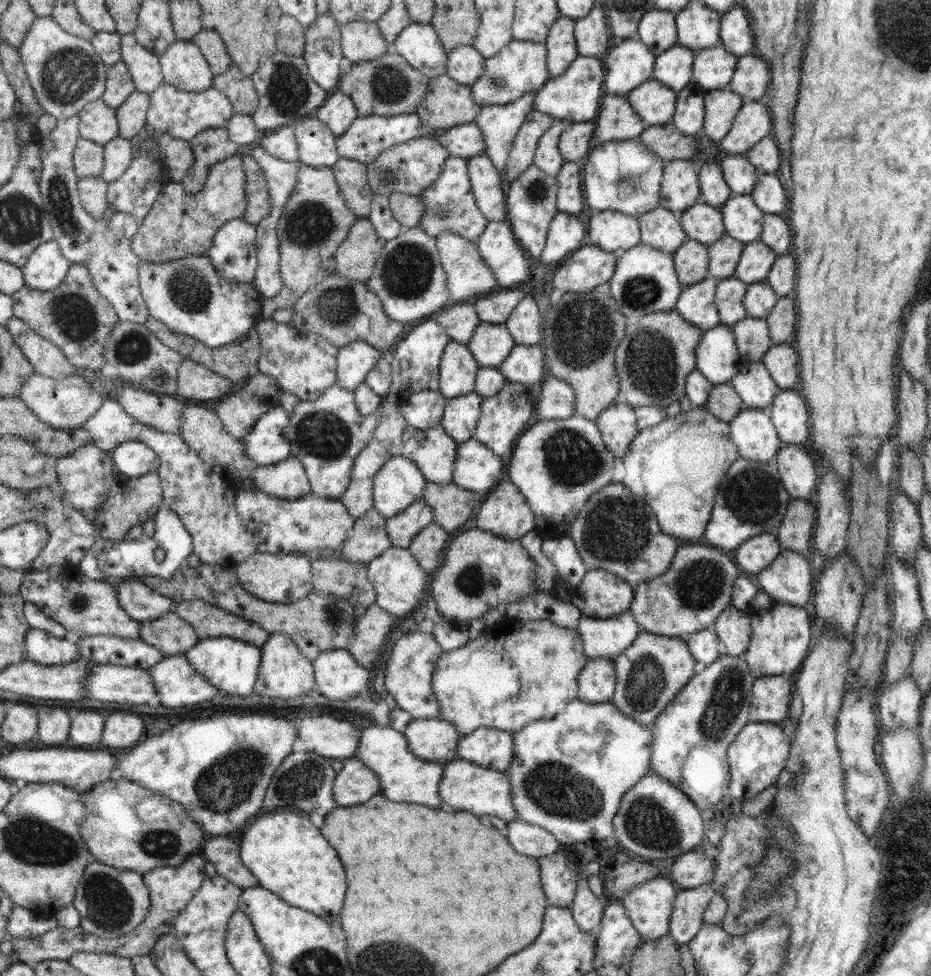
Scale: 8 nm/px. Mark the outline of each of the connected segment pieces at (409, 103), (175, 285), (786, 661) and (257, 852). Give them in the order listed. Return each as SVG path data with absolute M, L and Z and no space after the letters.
M389 51L372 60L353 63L350 72L341 74L337 90L346 93L356 105L359 117L396 116L416 113L429 88L430 79L414 69L402 55Z
M190 254L181 259L158 261L158 263L141 261L139 286L151 318L162 322L171 332L191 336L211 348L230 344L249 332L262 319L261 304L263 298L253 284L236 284L234 281L220 277L208 254Z
M760 590L748 608L752 628L752 638L743 659L747 662L750 674L754 678L761 676L780 676L797 674L808 654L808 645L812 638L809 617L810 608L792 606L786 602L776 602Z
M297 812L266 814L266 816L256 816L246 827L240 831L238 840L240 847L240 858L246 868L258 879L258 884L266 888L287 904L295 908L302 908L307 912L312 912L326 921L335 922L340 916L342 902L346 896L346 874L344 866L338 858L338 852L326 842L326 838L320 834L320 830L312 824L308 815Z

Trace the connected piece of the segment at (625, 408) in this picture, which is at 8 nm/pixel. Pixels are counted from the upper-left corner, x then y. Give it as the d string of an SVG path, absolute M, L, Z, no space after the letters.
M622 399L615 401L600 412L595 423L606 448L615 457L623 457L628 452L630 443L640 432L636 421L634 408Z

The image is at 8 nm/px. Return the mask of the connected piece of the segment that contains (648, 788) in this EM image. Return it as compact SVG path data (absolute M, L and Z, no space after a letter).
M656 774L644 776L622 798L613 818L617 842L644 859L676 858L706 844L700 810L672 784Z

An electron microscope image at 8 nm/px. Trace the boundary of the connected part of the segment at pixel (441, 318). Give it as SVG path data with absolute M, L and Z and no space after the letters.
M460 302L460 306L452 306L448 310L445 308L433 318L449 336L450 341L464 345L470 342L472 335L480 324L475 306L462 304L462 302Z

